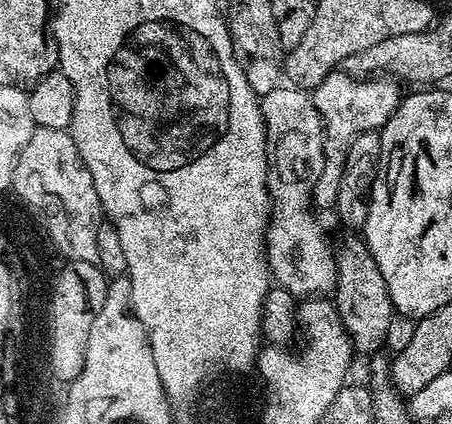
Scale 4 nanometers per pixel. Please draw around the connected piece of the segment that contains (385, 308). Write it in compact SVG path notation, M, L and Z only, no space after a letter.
M363 237L348 238L334 250L336 258L336 289L334 305L338 316L352 342L352 349L357 355L375 355L385 349L387 332L394 317L390 292L386 292L386 280L378 272L378 266L370 256Z

